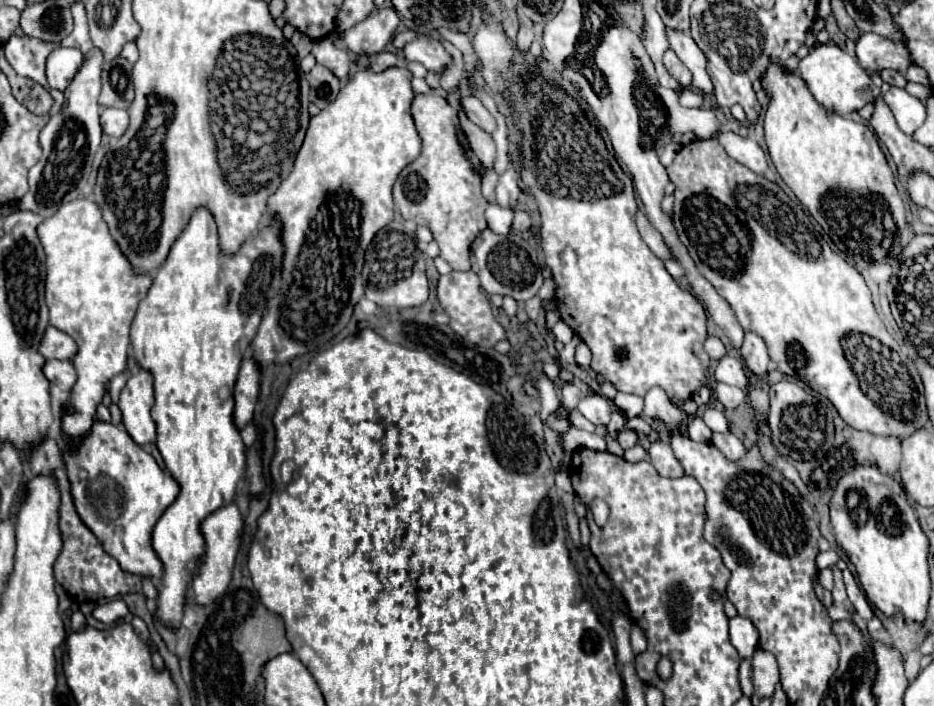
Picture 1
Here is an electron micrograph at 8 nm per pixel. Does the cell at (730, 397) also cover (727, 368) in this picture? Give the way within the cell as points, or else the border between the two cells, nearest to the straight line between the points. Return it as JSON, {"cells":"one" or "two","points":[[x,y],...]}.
{"cells":"two","points":[[714,383],[724,383],[732,386],[738,386],[738,388],[747,389]]}

